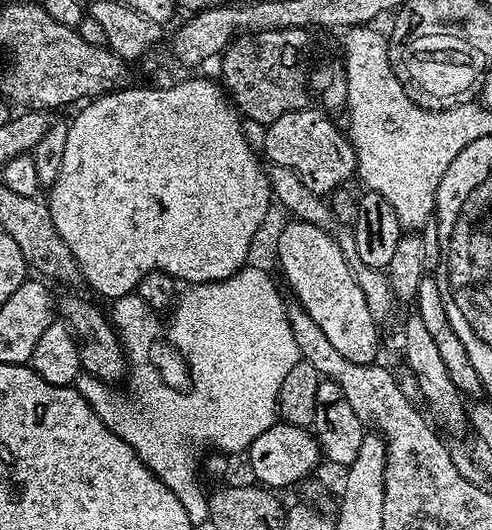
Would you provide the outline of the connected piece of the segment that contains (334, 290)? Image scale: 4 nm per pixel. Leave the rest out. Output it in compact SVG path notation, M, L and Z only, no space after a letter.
M292 219L290 223L279 232L279 268L288 286L295 291L294 299L302 304L309 318L321 326L325 338L329 338L345 358L358 364L376 363L381 328L373 314L369 314L365 294L361 294L353 270L349 270L341 246L325 228L304 220Z

